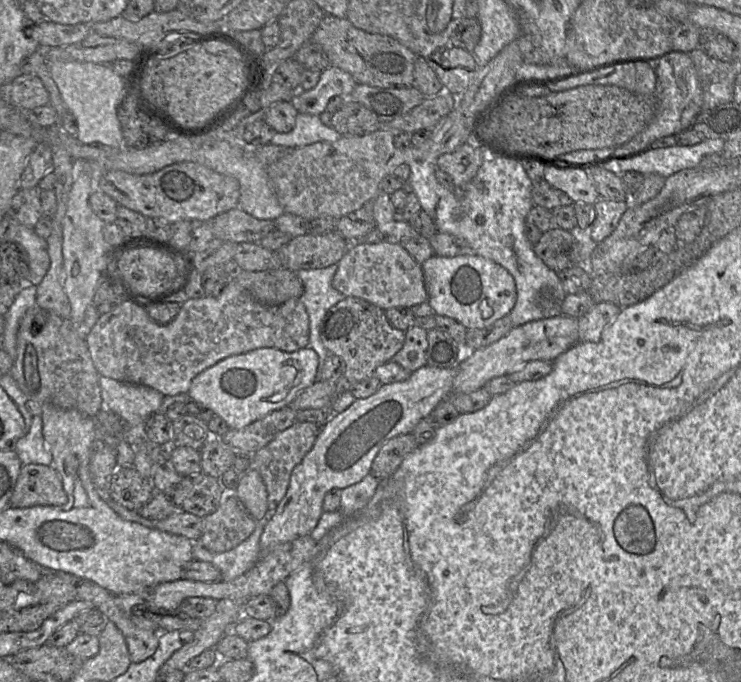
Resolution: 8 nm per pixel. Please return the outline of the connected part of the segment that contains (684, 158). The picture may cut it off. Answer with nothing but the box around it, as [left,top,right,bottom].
[602,139,725,178]

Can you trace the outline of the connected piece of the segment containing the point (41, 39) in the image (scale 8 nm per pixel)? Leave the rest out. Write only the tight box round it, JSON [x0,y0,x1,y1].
[26,19,93,48]

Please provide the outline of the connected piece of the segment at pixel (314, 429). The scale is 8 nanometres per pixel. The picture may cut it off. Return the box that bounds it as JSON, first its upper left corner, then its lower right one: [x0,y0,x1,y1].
[250,422,321,513]

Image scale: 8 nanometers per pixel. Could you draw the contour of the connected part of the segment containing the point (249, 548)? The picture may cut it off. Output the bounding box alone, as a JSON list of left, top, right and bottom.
[193,520,266,581]

